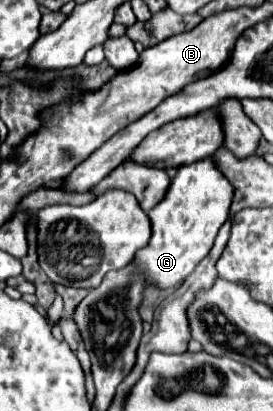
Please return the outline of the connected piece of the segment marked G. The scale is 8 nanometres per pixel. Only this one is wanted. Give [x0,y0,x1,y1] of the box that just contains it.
[133,157,233,289]

